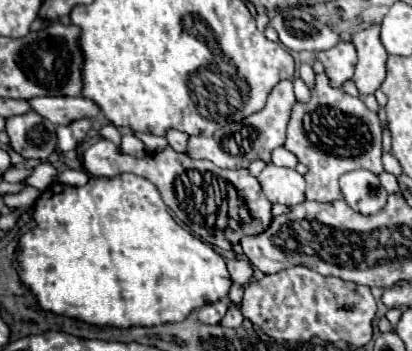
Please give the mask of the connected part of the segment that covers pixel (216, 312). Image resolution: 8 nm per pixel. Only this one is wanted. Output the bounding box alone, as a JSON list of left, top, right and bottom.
[196,300,228,326]

